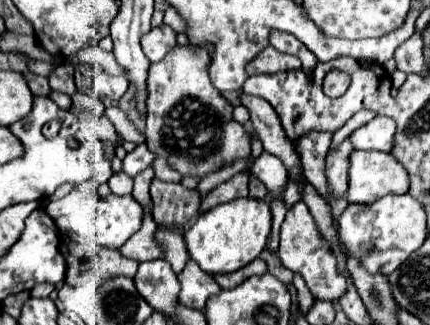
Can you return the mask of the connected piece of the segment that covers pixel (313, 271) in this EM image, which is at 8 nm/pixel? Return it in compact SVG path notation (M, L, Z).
M297 202L287 210L287 216L281 224L281 244L279 244L277 254L285 268L289 268L291 272L299 272L305 278L311 294L317 300L339 300L341 294L345 292L345 278L337 272L335 256L329 248L329 242L321 238L313 222L313 216L309 214L303 202Z

